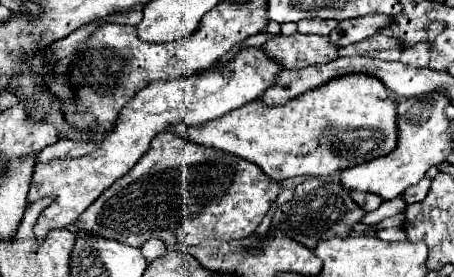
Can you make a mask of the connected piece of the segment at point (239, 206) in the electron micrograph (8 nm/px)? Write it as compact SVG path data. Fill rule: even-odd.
M164 131L154 137L148 153L126 173L126 177L118 179L118 183L114 183L82 213L82 217L76 221L76 227L108 239L130 243L132 247L142 247L142 243L152 237L162 239L164 243L184 245L198 245L210 237L224 241L244 239L258 229L268 207L276 199L278 189L278 181L266 177L266 173L254 163L214 147L196 145L184 137L178 137L174 131Z

